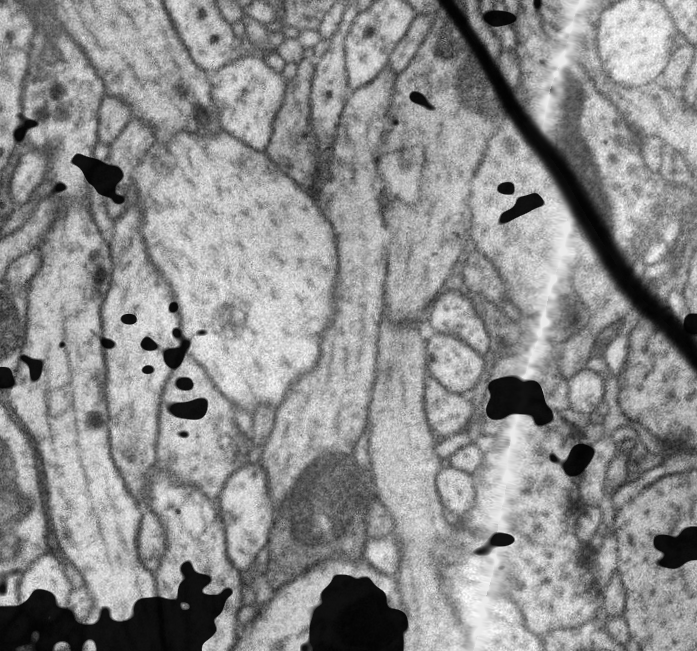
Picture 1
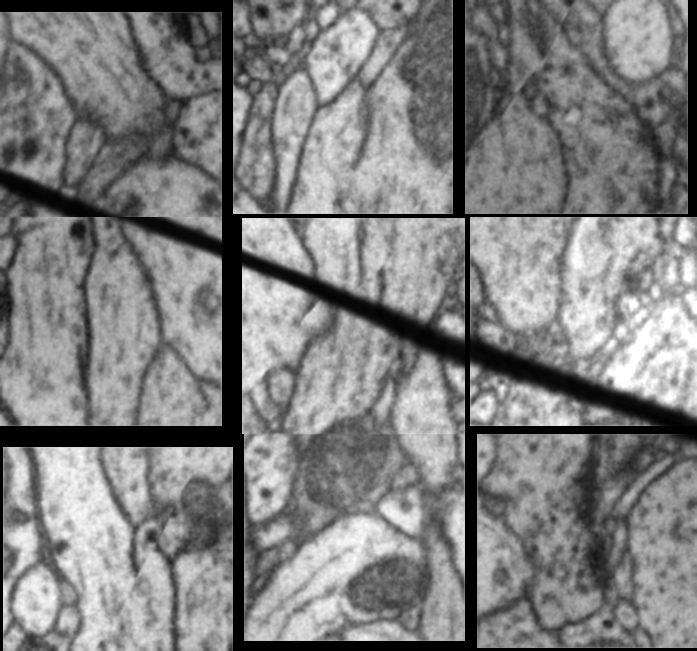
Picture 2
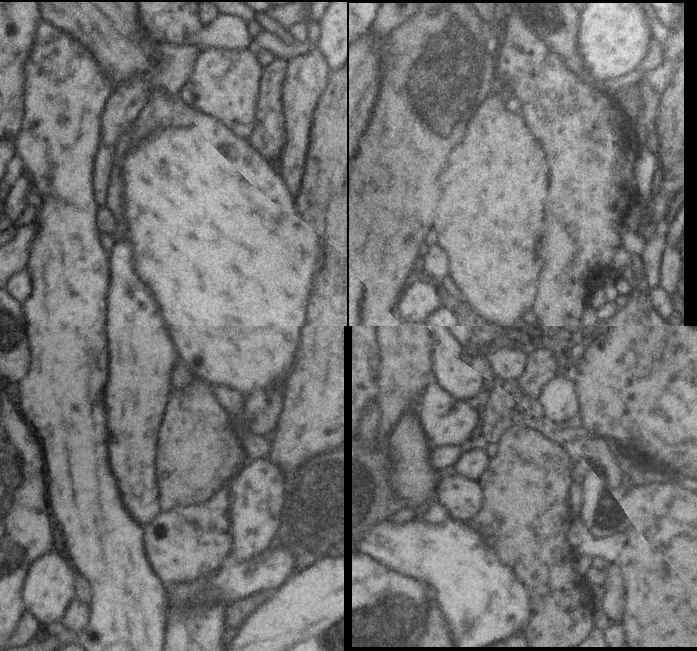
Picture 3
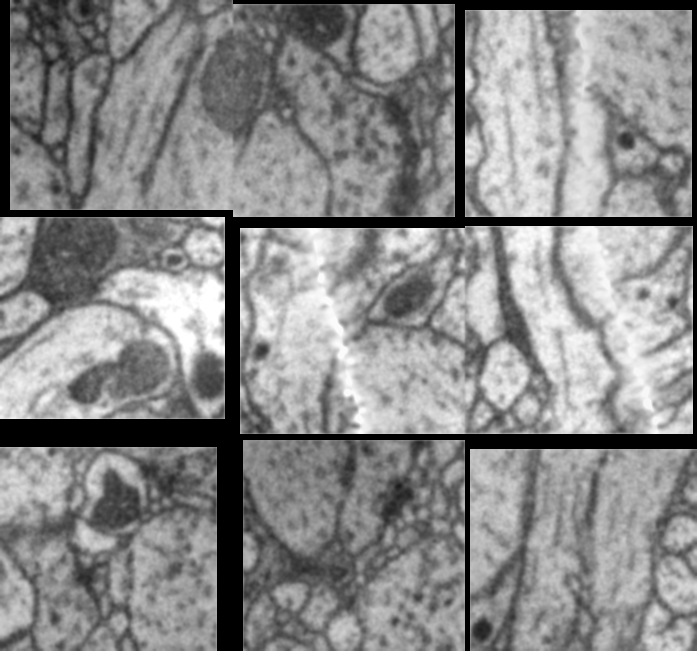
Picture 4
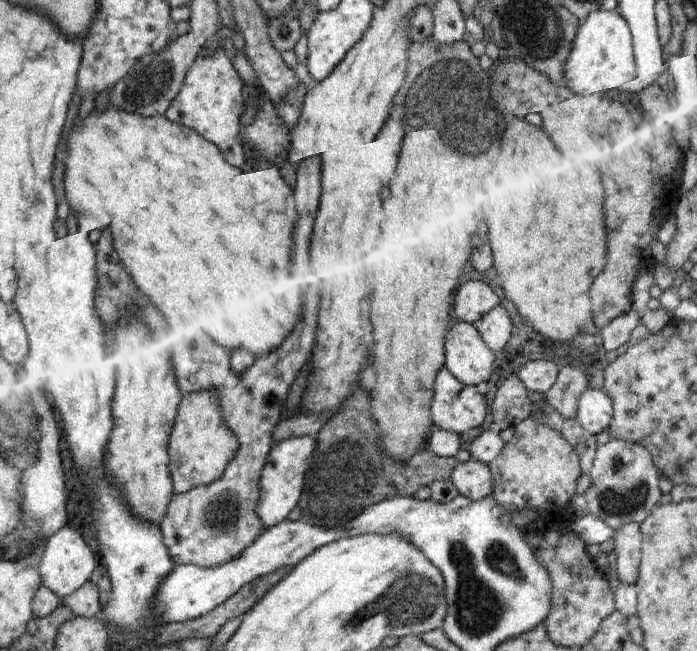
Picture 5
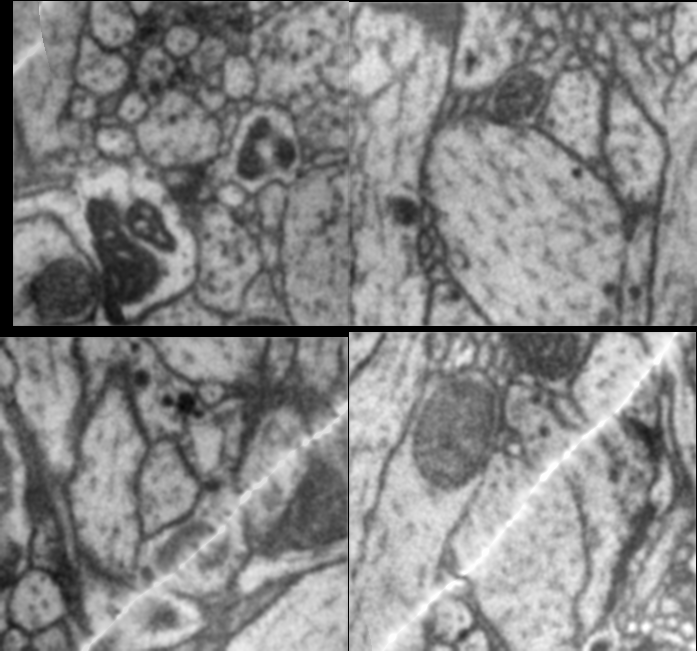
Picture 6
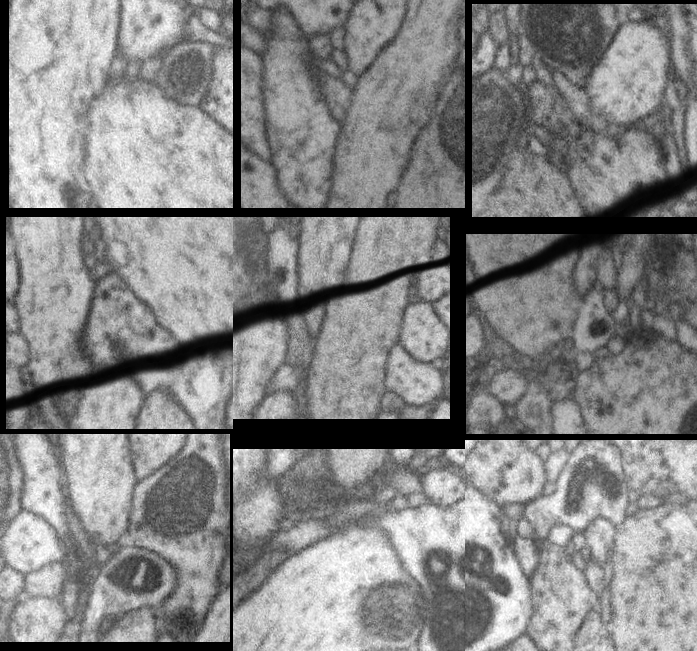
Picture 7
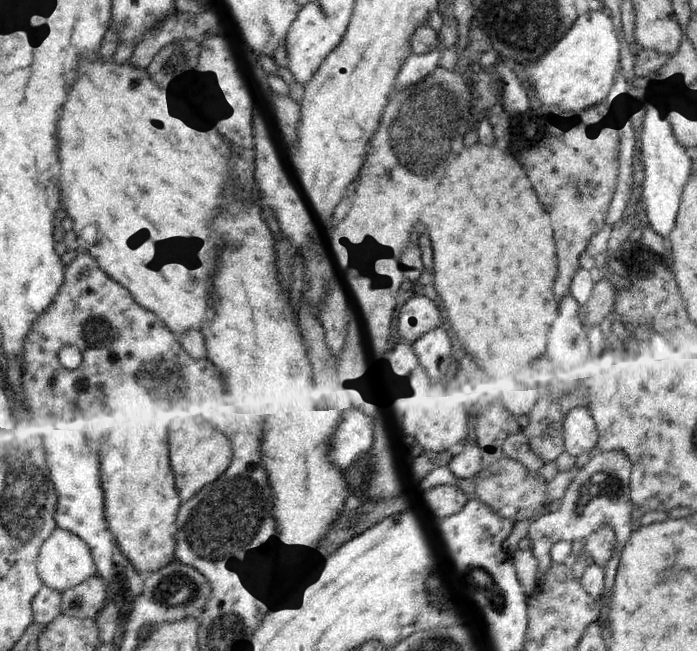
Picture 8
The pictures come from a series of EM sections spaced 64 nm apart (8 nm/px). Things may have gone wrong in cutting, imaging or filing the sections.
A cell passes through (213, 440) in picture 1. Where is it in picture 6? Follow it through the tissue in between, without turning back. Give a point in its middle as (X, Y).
(169, 490)

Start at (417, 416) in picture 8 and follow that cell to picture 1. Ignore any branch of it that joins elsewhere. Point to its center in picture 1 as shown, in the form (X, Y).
(448, 413)

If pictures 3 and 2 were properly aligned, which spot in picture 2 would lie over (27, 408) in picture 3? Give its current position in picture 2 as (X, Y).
(4, 389)

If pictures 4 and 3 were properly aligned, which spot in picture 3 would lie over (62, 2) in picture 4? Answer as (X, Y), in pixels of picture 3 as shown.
(274, 7)

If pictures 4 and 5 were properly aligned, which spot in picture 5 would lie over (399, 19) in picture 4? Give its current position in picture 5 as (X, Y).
(619, 34)

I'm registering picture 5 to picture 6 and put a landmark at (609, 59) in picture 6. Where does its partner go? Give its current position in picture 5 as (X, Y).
(238, 46)

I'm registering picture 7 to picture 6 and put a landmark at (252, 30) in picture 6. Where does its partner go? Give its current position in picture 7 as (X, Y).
(579, 374)

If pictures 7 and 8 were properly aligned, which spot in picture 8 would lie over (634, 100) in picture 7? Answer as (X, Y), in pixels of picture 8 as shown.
(591, 84)

